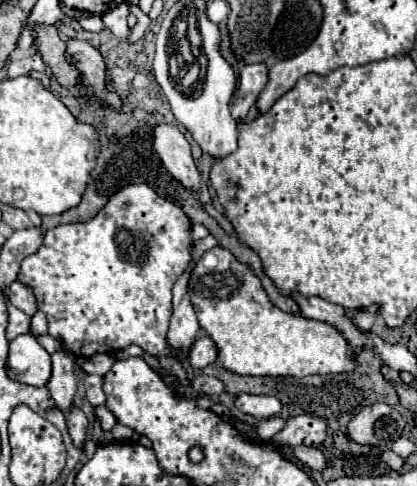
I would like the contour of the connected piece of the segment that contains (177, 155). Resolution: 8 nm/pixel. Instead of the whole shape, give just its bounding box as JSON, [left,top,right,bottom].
[154,124,200,188]

